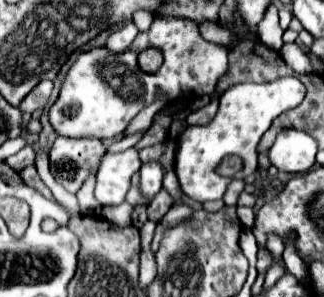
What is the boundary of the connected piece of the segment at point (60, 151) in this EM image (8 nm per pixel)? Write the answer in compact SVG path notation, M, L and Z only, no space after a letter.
M63 138L51 146L51 174L71 194L75 194L91 172L99 170L105 146L97 138Z

